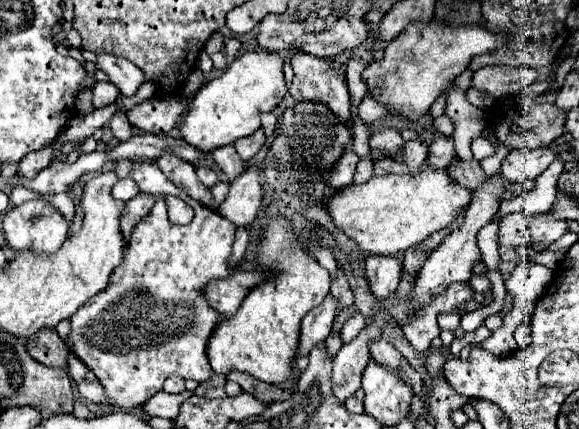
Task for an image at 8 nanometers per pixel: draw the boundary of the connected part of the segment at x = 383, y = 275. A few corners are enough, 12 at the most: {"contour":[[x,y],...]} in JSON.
{"contour":[[366,254],[370,290],[382,300],[398,288],[402,262]]}

